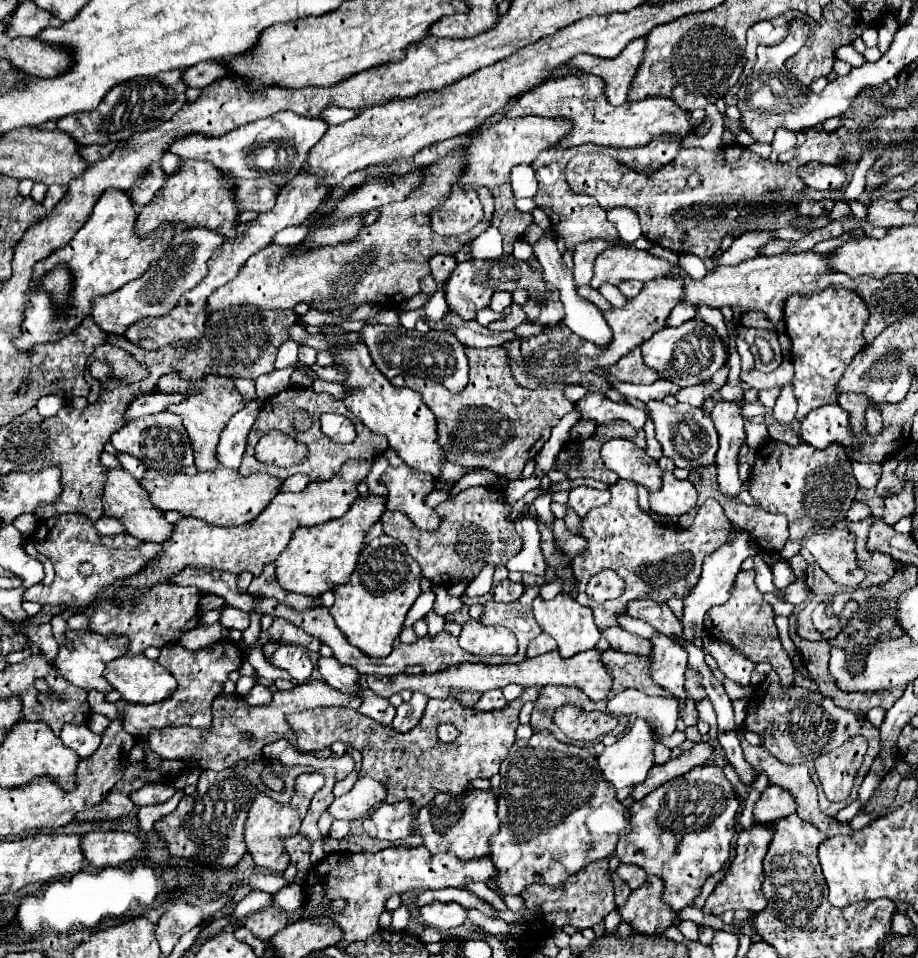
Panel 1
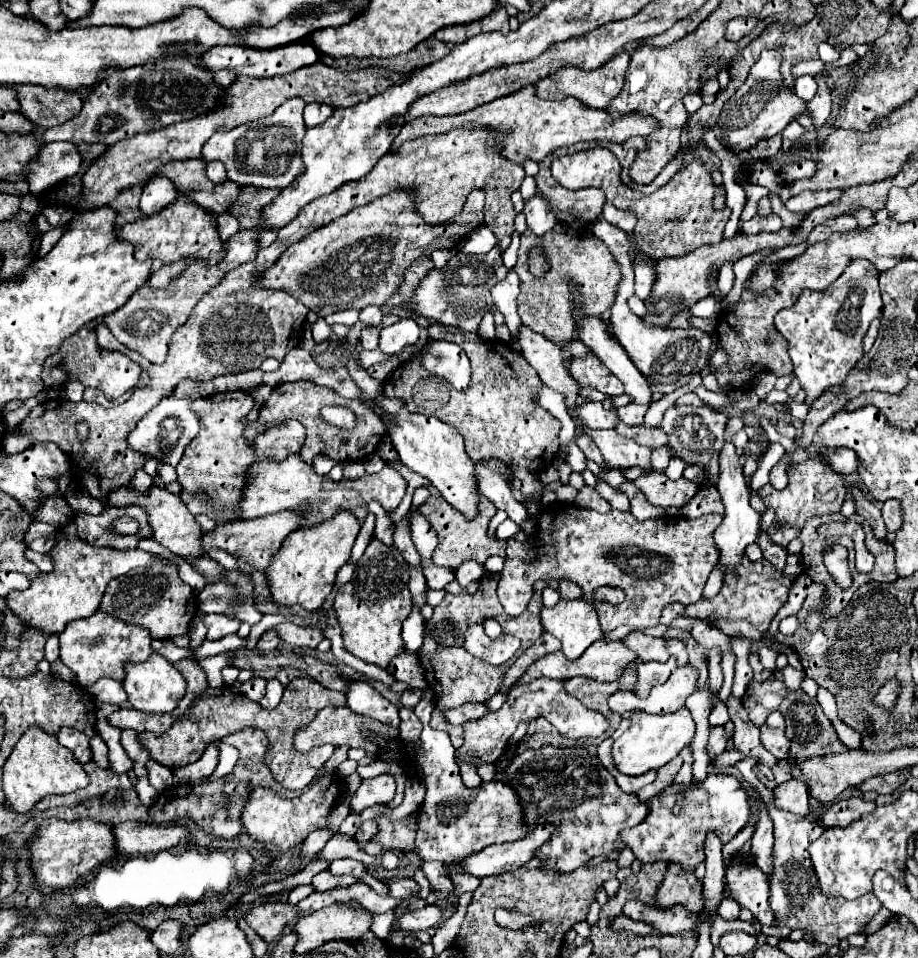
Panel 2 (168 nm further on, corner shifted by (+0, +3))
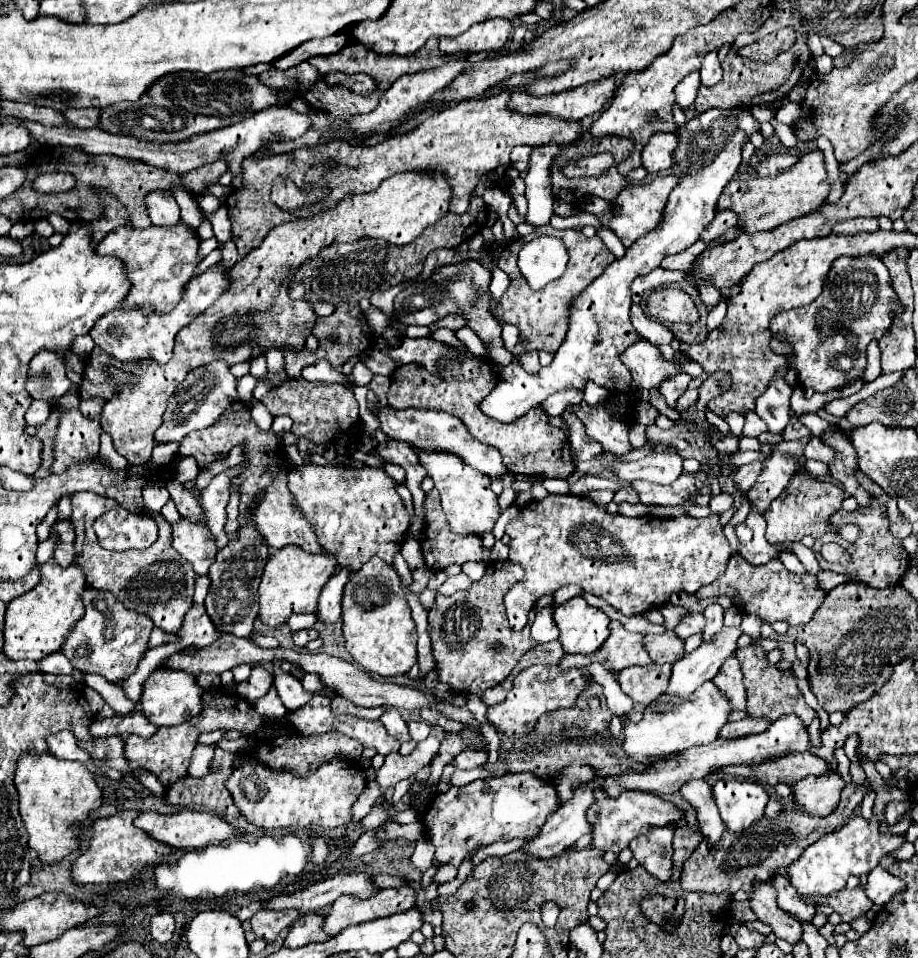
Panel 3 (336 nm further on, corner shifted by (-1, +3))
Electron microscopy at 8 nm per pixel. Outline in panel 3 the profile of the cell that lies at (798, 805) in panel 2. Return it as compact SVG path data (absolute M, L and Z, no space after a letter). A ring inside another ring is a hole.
M828 771L820 777L808 775L806 779L794 785L794 801L816 817L830 815L840 801L840 793L844 789L844 779L838 771Z

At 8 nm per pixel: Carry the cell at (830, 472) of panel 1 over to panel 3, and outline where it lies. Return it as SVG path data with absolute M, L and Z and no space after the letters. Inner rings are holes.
M802 473L796 475L790 483L788 489L780 497L776 497L768 511L766 511L766 539L770 543L780 543L780 541L802 541L802 537L810 535L814 539L820 539L826 533L828 519L840 511L844 499L844 491L836 487L834 483L828 481L818 481L818 479L808 479Z

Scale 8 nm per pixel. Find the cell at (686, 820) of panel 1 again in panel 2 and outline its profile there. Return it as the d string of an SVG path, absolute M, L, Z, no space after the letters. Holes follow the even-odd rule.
M709 773L703 781L693 781L689 785L677 785L677 783L673 783L663 793L647 799L645 805L649 807L649 813L647 813L645 821L639 823L637 827L625 829L621 833L621 839L625 841L625 845L633 851L633 855L641 863L667 861L667 863L677 863L677 865L681 865L681 869L687 869L687 871L695 871L695 867L705 861L705 839L707 839L709 833L715 833L723 843L727 843L749 821L747 793L745 793L743 785L735 777L725 775L725 773Z

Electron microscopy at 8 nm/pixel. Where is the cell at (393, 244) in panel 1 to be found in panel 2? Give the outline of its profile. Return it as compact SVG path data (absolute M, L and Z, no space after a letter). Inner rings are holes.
M397 189L359 209L353 209L351 213L331 221L323 229L315 229L305 239L291 245L291 249L287 249L269 269L265 269L255 279L255 283L263 289L281 289L289 293L291 297L299 299L307 309L319 313L321 317L343 309L385 305L385 301L403 283L403 273L411 263L415 263L419 257L429 257L435 249L455 249L457 243L465 239L465 235L483 225L483 213L461 213L459 219L447 225L423 223L421 215L413 207L413 201L415 197L411 189Z

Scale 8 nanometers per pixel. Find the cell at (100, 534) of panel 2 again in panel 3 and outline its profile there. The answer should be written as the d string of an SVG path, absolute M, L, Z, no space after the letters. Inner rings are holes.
M76 493L72 495L72 517L76 529L76 565L86 575L86 581L90 587L98 587L102 591L114 593L128 609L134 609L138 613L144 613L152 617L154 625L160 627L166 633L176 633L180 629L184 615L192 607L194 597L194 581L196 573L192 565L182 559L174 547L172 547L172 527L164 521L160 513L150 513L160 527L158 541L142 551L106 551L100 547L96 533L92 529L96 517L104 513L104 509L112 509L116 503L108 497L96 495L96 493Z

